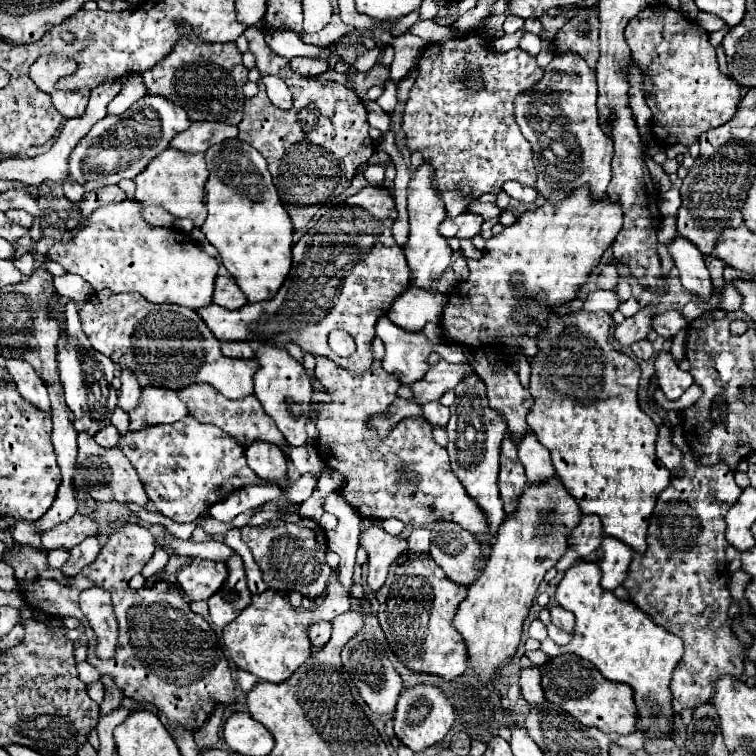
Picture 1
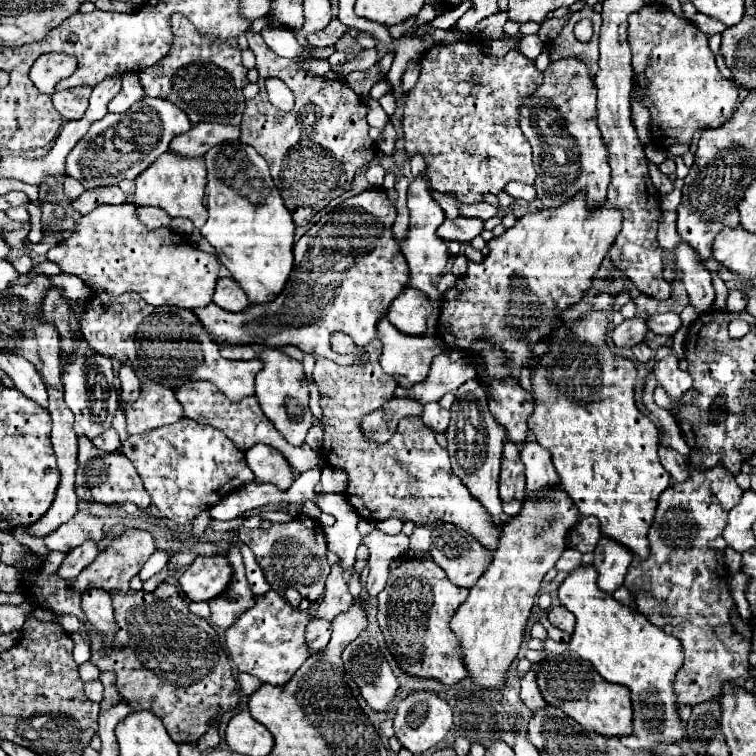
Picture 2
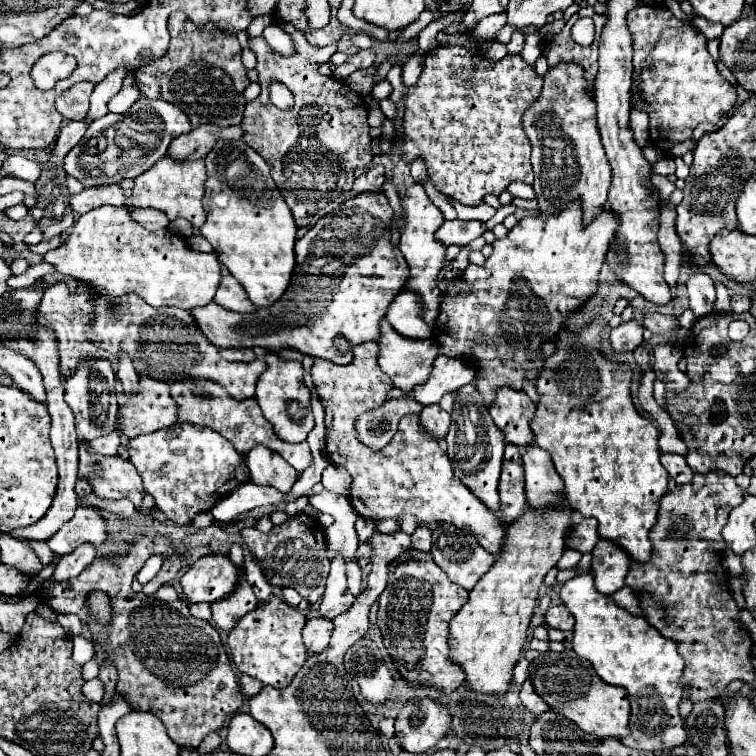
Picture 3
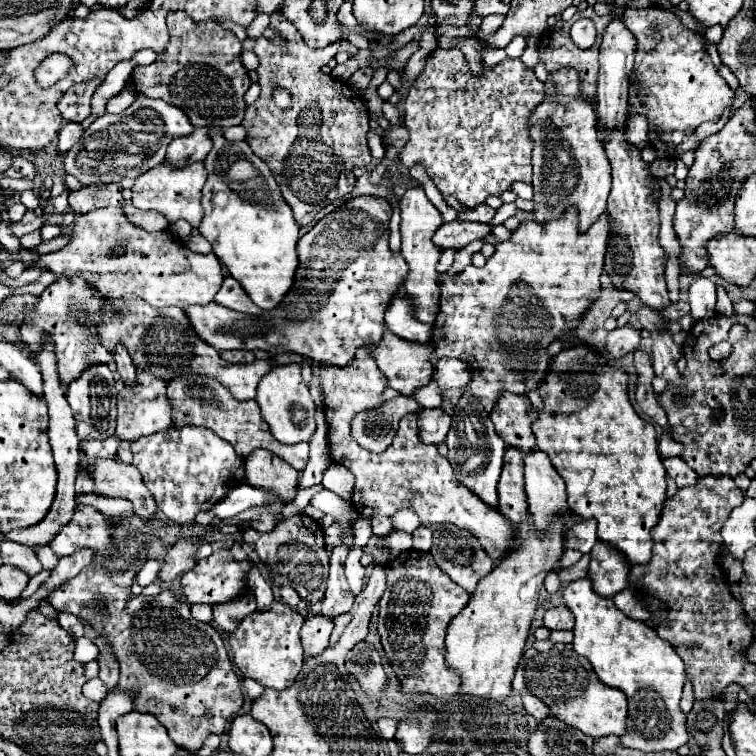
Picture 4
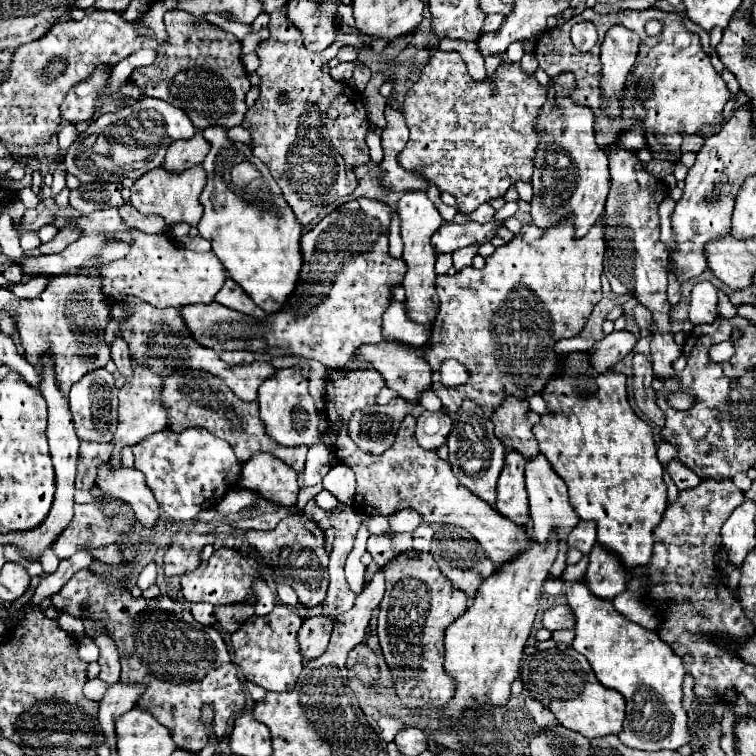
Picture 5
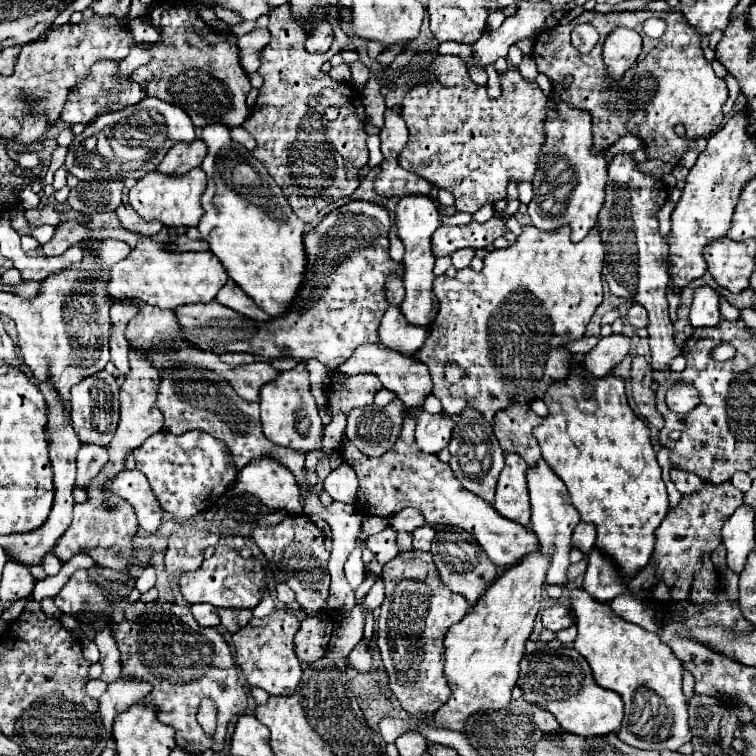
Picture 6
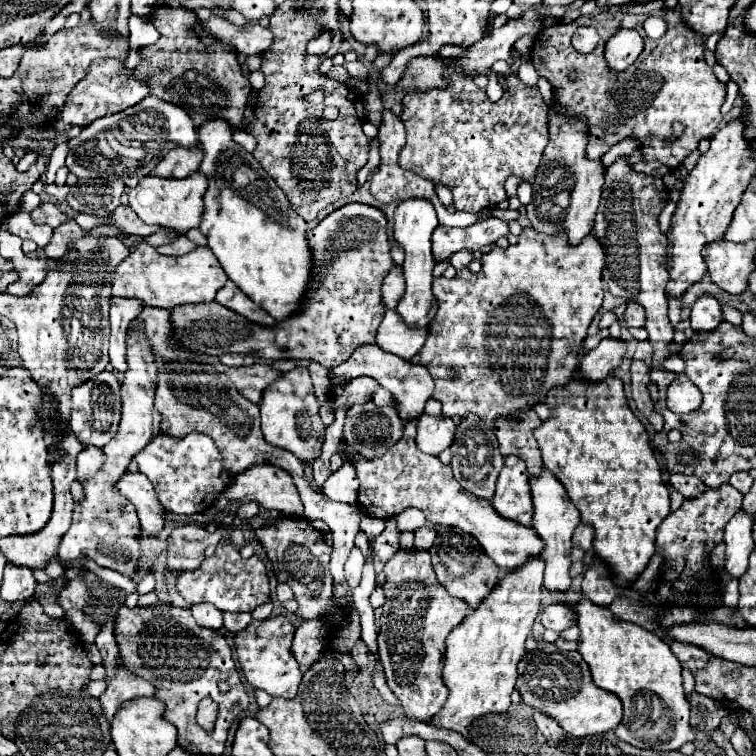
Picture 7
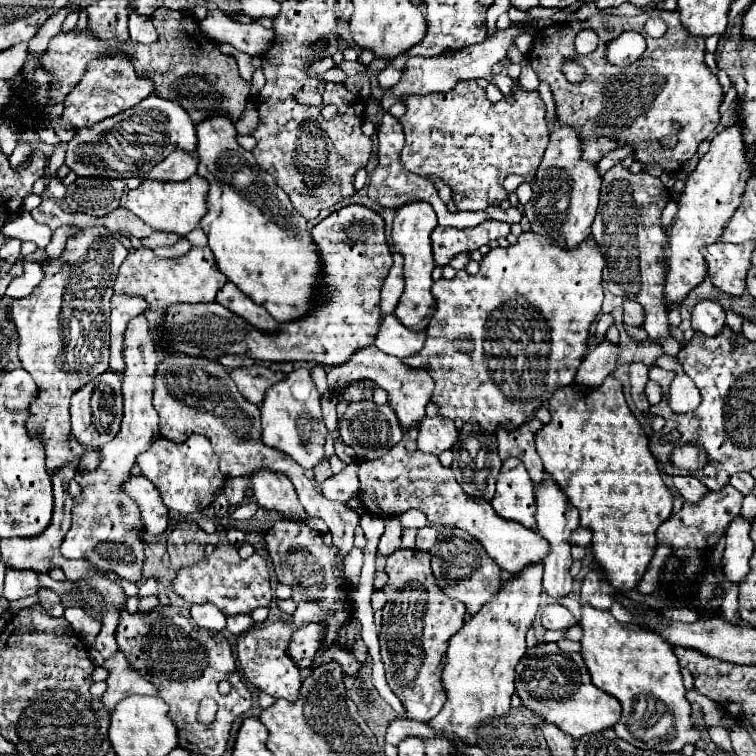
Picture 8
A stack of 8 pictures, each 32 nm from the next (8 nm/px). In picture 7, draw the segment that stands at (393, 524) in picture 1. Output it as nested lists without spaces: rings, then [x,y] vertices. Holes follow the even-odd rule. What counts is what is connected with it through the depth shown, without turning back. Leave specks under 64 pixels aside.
[[[363,514],[361,518],[360,528],[366,534],[368,540],[376,538],[382,530],[385,529],[386,520]]]

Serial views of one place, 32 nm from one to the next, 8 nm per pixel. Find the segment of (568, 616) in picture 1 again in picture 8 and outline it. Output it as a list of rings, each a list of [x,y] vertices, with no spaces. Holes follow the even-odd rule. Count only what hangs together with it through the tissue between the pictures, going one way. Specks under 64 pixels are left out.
[[[550,604],[542,608],[542,626],[546,630],[566,630],[568,626],[574,626],[574,618],[570,614],[568,608],[564,608],[562,604]]]

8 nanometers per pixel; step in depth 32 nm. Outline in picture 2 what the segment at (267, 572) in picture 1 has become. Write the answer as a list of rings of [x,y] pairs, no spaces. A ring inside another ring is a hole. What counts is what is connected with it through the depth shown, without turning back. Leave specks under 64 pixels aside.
[[[298,516],[286,524],[272,524],[272,528],[266,532],[254,528],[252,534],[244,534],[244,528],[240,528],[238,536],[242,542],[246,540],[248,548],[254,552],[256,562],[264,570],[264,576],[270,586],[296,588],[302,594],[302,598],[310,602],[316,602],[322,596],[330,566],[326,560],[326,538],[318,522],[306,516]]]

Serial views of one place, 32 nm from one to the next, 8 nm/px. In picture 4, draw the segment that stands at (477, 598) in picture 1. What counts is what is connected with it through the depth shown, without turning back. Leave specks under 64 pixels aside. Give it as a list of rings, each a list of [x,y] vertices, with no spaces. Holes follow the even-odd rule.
[[[532,518],[520,522],[516,536],[520,548],[502,558],[498,566],[478,582],[478,588],[470,596],[464,612],[460,612],[460,616],[456,616],[448,626],[446,664],[460,676],[460,702],[464,702],[464,696],[504,702],[504,698],[510,694],[510,684],[520,664],[524,644],[538,608],[538,592],[546,574],[558,562],[562,552],[562,526],[564,524],[560,520],[552,522],[546,538],[540,540],[532,526]]]

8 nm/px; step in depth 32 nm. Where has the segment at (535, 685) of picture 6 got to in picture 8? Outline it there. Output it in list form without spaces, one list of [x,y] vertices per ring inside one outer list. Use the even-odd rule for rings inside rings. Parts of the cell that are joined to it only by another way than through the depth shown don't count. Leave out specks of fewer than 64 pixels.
[[[544,642],[528,648],[516,666],[514,682],[516,694],[526,708],[572,738],[612,728],[620,718],[620,702],[592,684],[582,656],[576,652],[562,652],[556,644]]]

